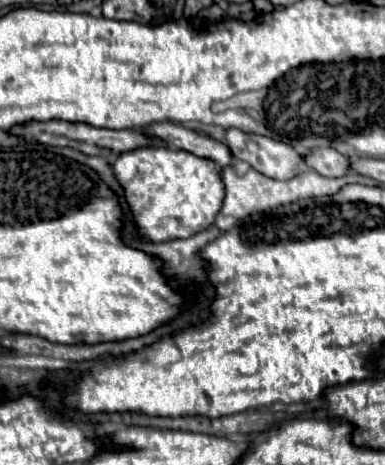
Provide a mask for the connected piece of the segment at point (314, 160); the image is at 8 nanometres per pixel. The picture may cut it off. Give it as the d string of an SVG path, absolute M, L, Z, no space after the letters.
M332 147L316 149L308 155L304 155L304 161L308 161L308 165L312 169L316 169L320 175L326 175L326 177L342 177L344 173L350 171L348 157L340 155Z

